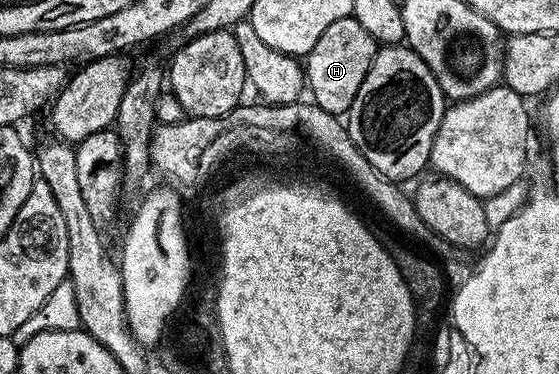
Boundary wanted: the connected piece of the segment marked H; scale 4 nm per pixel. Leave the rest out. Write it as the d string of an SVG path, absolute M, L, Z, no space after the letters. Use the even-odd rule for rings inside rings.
M355 17L339 18L339 22L331 22L319 42L309 52L303 64L307 81L307 92L312 103L338 118L348 113L355 102L355 94L359 94L359 86L363 86L363 78L367 78L367 70L375 58L379 45Z

